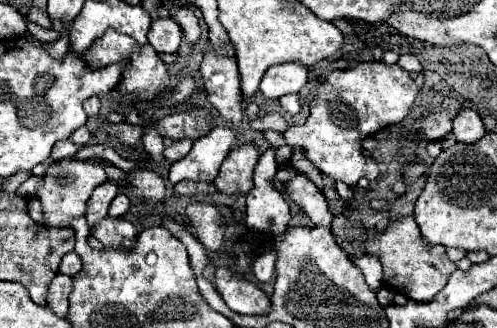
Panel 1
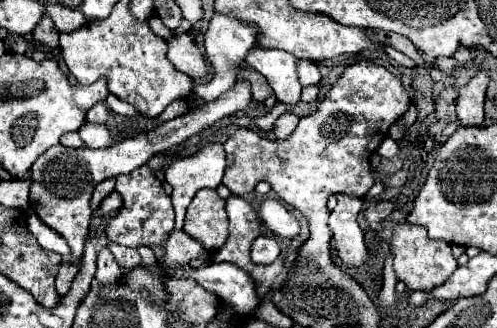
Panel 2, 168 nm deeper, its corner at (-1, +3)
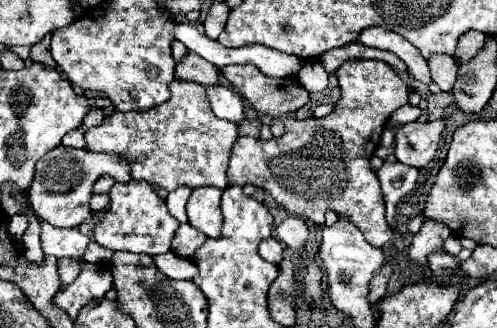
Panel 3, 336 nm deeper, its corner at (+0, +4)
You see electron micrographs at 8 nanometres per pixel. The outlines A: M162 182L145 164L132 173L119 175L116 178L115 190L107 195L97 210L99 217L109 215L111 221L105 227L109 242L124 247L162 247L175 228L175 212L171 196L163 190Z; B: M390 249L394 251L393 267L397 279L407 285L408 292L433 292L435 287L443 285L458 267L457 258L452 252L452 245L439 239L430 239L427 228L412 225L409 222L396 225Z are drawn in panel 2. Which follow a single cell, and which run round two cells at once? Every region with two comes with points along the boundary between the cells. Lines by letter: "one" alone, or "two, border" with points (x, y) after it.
A: two, border (114, 191), (120, 196), (122, 202), (118, 209), (110, 216)
B: one

